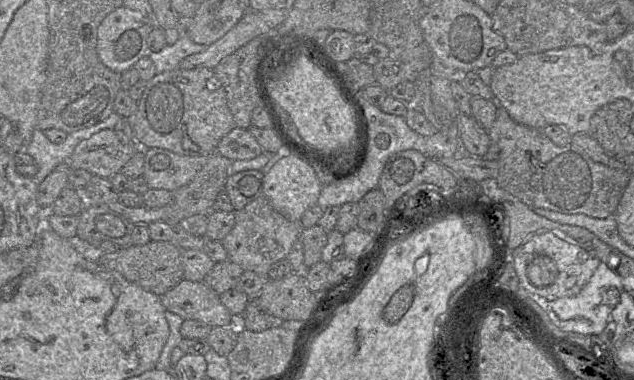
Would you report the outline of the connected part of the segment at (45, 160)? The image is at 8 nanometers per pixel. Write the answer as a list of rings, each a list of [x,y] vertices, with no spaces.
[[[113,112],[107,119],[93,126],[68,133],[61,143],[53,143],[47,139],[44,132],[38,128],[33,131],[31,141],[24,146],[38,167],[38,172],[33,177],[40,183],[58,165],[63,164],[73,153],[76,145],[102,129],[113,129],[122,117]]]

